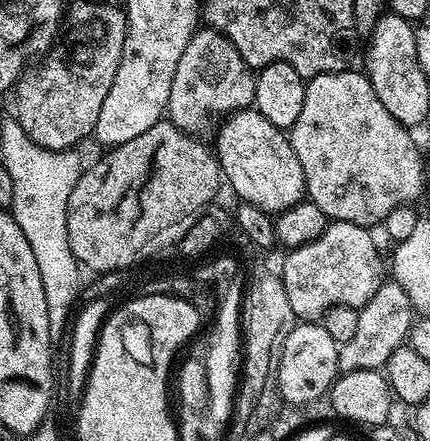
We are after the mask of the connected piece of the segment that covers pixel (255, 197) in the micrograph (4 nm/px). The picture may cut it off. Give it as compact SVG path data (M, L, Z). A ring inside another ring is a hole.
M248 109L228 115L218 133L213 150L219 161L219 170L226 186L228 183L242 202L252 203L268 213L278 213L304 202L307 189L305 173L284 128L265 121L259 111Z

